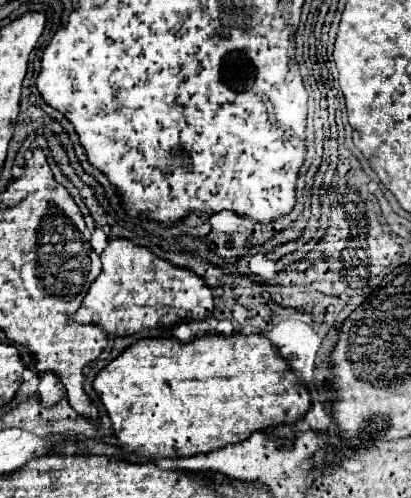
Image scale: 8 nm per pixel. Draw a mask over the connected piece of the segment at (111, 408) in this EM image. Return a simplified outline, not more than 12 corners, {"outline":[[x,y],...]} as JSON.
{"outline":[[263,334],[143,338],[95,376],[121,454],[301,418]]}

